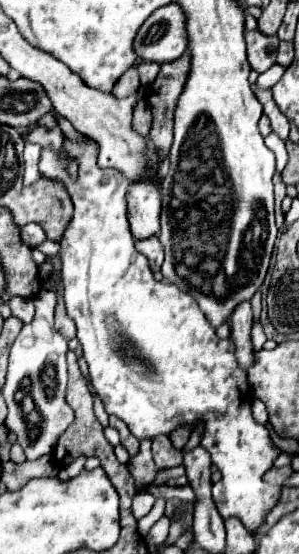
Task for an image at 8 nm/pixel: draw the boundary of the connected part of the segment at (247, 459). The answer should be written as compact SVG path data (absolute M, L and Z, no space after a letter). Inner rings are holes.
M64 137L64 151L66 151L66 159L60 159L52 149L42 149L42 161L40 161L40 175L44 179L50 179L50 181L58 181L66 187L72 203L74 203L74 215L72 215L72 221L68 223L68 227L64 229L64 235L62 235L62 241L60 241L60 257L62 257L62 277L64 277L64 303L66 303L66 311L68 315L74 319L76 327L78 327L78 341L84 349L84 359L88 363L88 371L90 371L90 379L92 379L92 385L98 393L98 397L102 399L104 407L108 413L120 417L130 433L136 437L136 439L152 439L156 435L170 435L174 429L178 427L198 427L202 425L204 427L204 433L202 433L202 439L200 439L200 445L210 451L210 457L212 457L212 463L220 469L222 473L222 479L218 483L212 485L212 495L214 495L214 503L218 507L218 513L228 519L228 517L238 517L244 527L248 529L248 533L254 537L260 529L260 525L266 521L266 515L268 511L272 511L277 504L280 494L281 486L275 486L275 488L266 488L266 483L262 481L262 475L272 467L272 461L278 457L278 449L274 447L270 435L268 435L268 427L266 425L260 425L254 421L252 417L252 411L250 411L250 385L246 381L246 371L238 365L236 361L236 355L234 355L234 343L230 339L220 339L216 335L216 329L210 325L210 321L206 319L206 315L200 311L198 303L194 297L190 297L188 293L180 291L178 287L174 287L172 283L164 283L160 285L150 267L148 267L148 259L136 251L134 247L134 239L132 239L132 233L130 233L130 227L128 227L128 219L126 219L126 191L128 191L128 183L126 183L126 177L116 171L116 169L100 169L96 159L98 159L98 143L70 143L66 137ZM70 161L76 161L78 163L78 177L76 181L70 179L68 171L66 171L66 165Z

